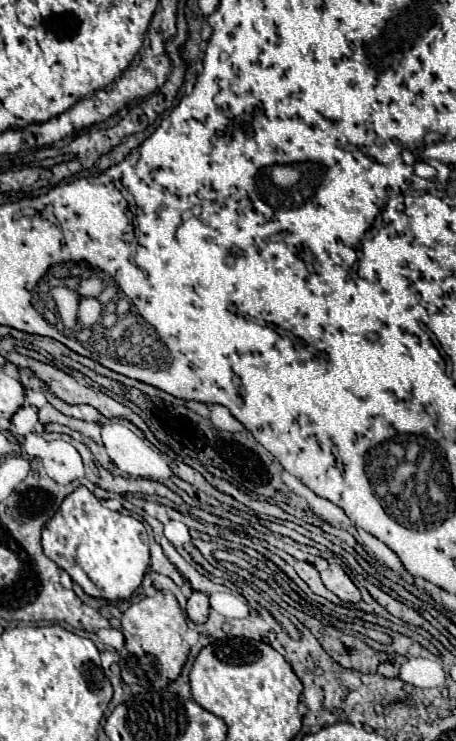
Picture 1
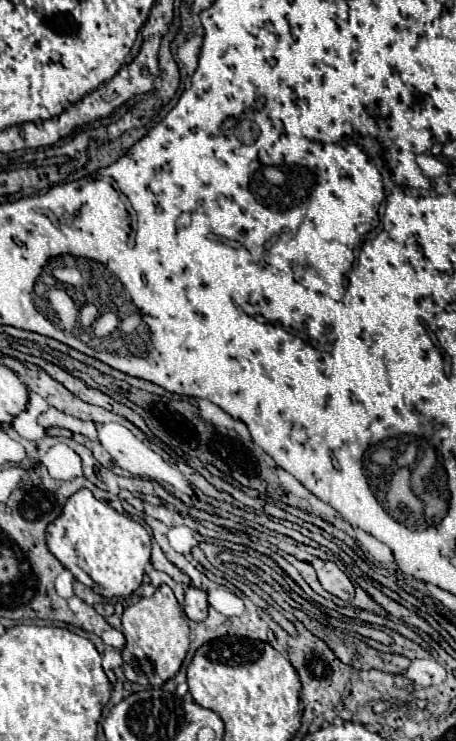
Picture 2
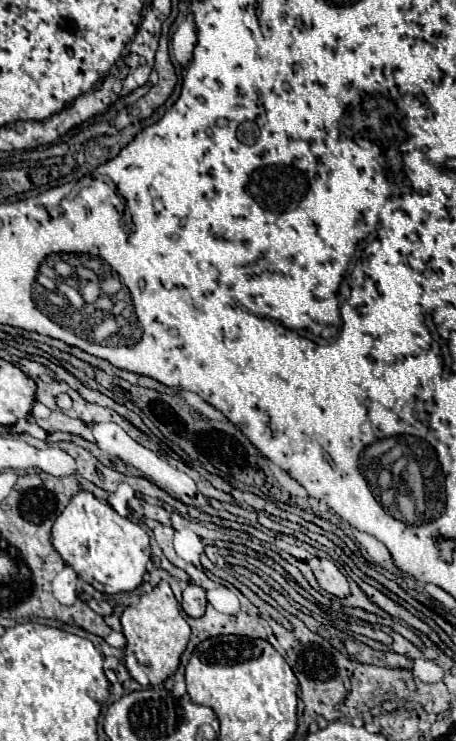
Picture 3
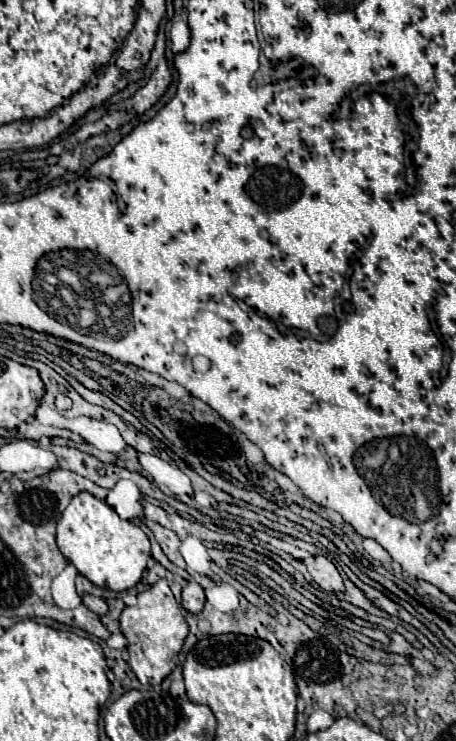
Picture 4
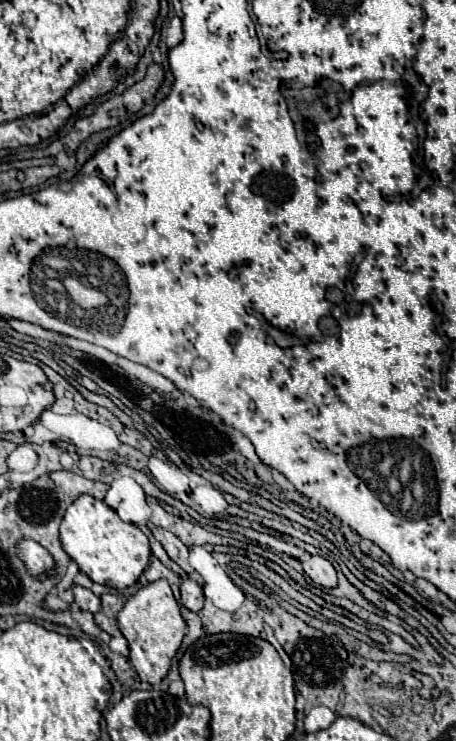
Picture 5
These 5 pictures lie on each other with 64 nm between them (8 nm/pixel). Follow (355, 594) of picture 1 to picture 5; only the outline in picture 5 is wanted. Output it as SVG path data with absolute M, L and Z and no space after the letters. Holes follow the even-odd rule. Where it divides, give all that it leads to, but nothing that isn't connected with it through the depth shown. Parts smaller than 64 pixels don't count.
M298 548L292 556L296 556L300 560L304 572L312 578L312 582L316 582L324 588L334 588L336 586L336 570L326 558L312 556L308 552L298 552Z

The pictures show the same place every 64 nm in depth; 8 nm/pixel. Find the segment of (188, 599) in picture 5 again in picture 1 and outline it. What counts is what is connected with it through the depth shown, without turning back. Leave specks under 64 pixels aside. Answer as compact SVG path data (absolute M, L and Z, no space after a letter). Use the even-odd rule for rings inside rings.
M192 592L192 596L188 598L188 604L186 604L186 614L192 622L196 624L204 624L208 620L208 614L210 614L210 602L208 602L208 596L204 592Z

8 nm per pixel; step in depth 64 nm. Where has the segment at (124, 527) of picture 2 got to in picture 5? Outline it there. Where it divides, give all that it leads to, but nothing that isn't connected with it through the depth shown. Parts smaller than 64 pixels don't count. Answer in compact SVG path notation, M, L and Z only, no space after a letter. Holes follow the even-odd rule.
M80 496L70 504L60 526L60 540L68 556L78 562L84 574L88 574L98 584L118 590L132 586L150 560L150 544L146 534L134 524L122 522L120 516L112 512L112 508L92 496Z

